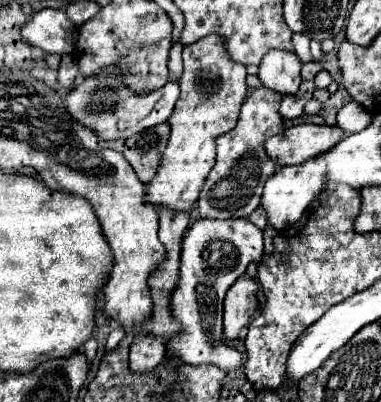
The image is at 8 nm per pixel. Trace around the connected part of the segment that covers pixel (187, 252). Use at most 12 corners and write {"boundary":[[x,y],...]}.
{"boundary":[[199,219],[181,251],[171,313],[183,363],[241,367],[223,299],[263,257],[249,219]]}

